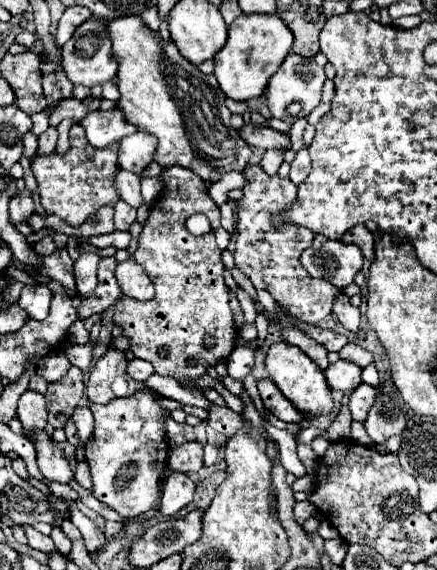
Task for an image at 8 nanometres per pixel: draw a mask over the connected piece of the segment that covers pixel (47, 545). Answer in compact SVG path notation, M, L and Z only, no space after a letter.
M32 527L26 529L26 537L28 537L28 545L30 545L32 549L44 551L44 553L54 553L54 551L56 551L52 539L46 537L46 535L42 535L42 533L38 533L38 531L32 529Z

